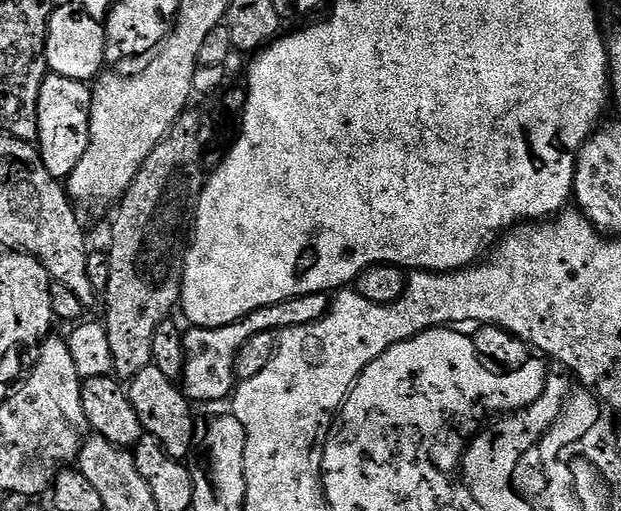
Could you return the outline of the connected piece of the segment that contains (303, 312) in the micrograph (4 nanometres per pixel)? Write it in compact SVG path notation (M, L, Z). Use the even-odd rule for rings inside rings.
M325 292L316 294L300 294L296 298L288 298L284 302L276 302L264 306L260 310L252 310L252 314L244 314L236 322L219 328L199 328L190 326L182 333L184 366L180 377L180 387L187 400L202 404L214 404L217 400L229 401L233 397L238 380L238 355L251 338L261 332L285 330L304 326L324 318L330 308L331 297Z

